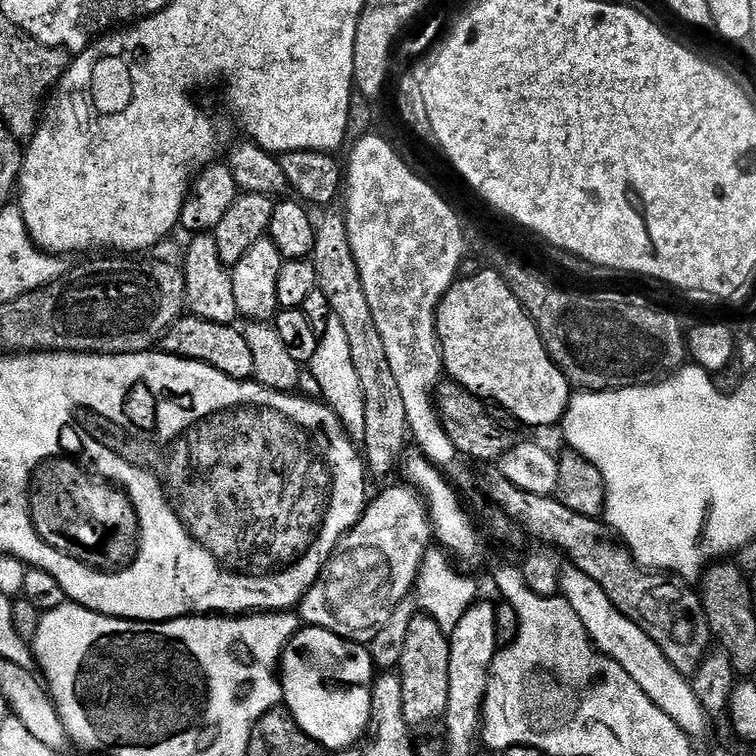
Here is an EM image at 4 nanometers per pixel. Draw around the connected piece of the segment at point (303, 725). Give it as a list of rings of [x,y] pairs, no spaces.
[[[304,626],[300,631],[288,641],[287,647],[282,650],[282,655],[278,660],[278,675],[280,677],[280,687],[282,689],[282,704],[285,708],[287,715],[291,716],[292,720],[300,727],[301,731],[309,737],[309,739],[315,741],[317,745],[322,749],[333,748],[334,751],[340,752],[343,748],[348,748],[351,744],[356,744],[364,736],[364,731],[369,731],[370,725],[374,720],[374,701],[373,694],[370,685],[374,680],[374,665],[372,662],[372,653],[367,647],[364,648],[363,643],[357,642],[352,638],[345,638],[342,636],[336,636],[332,632],[328,632],[322,628],[315,628]]]

